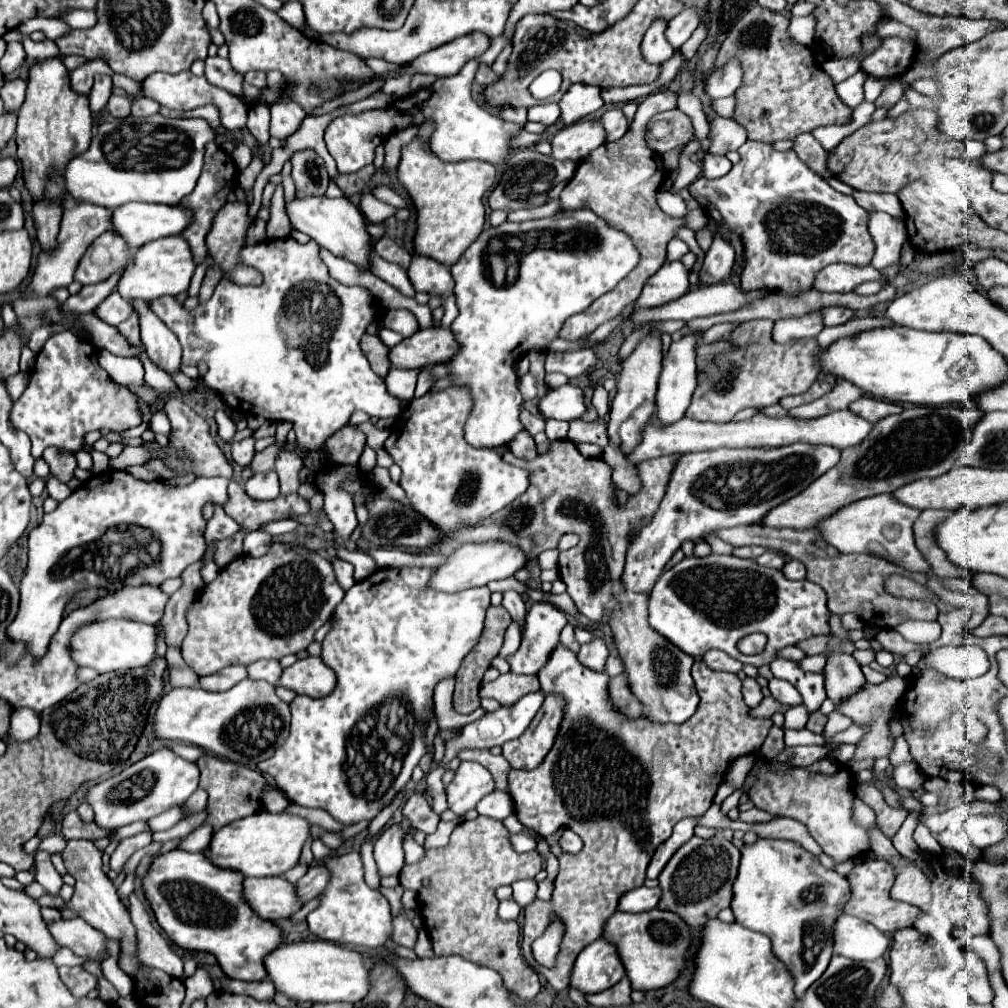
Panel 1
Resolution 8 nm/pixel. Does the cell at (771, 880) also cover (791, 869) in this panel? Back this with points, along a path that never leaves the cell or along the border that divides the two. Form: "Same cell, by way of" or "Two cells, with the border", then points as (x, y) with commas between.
Same cell, by way of (781, 872)

